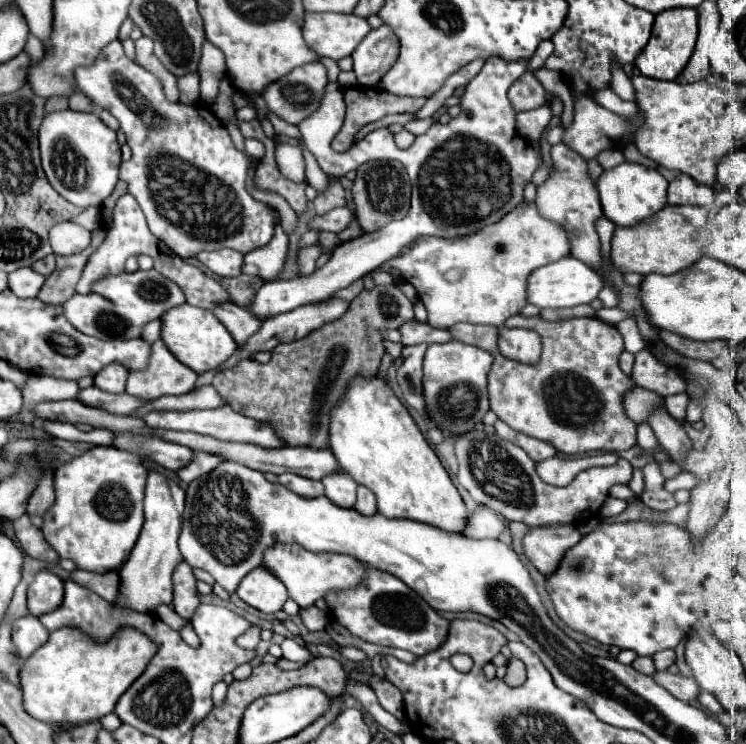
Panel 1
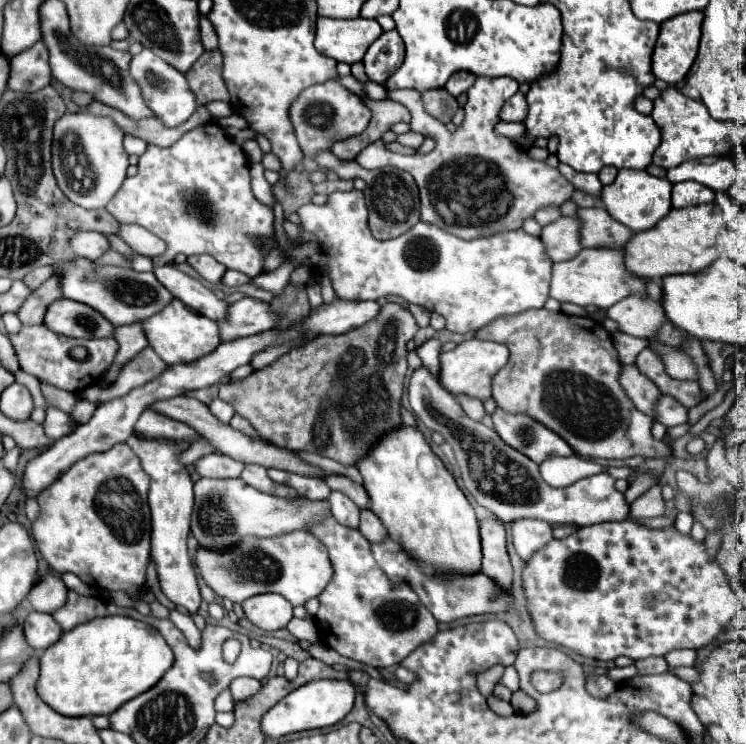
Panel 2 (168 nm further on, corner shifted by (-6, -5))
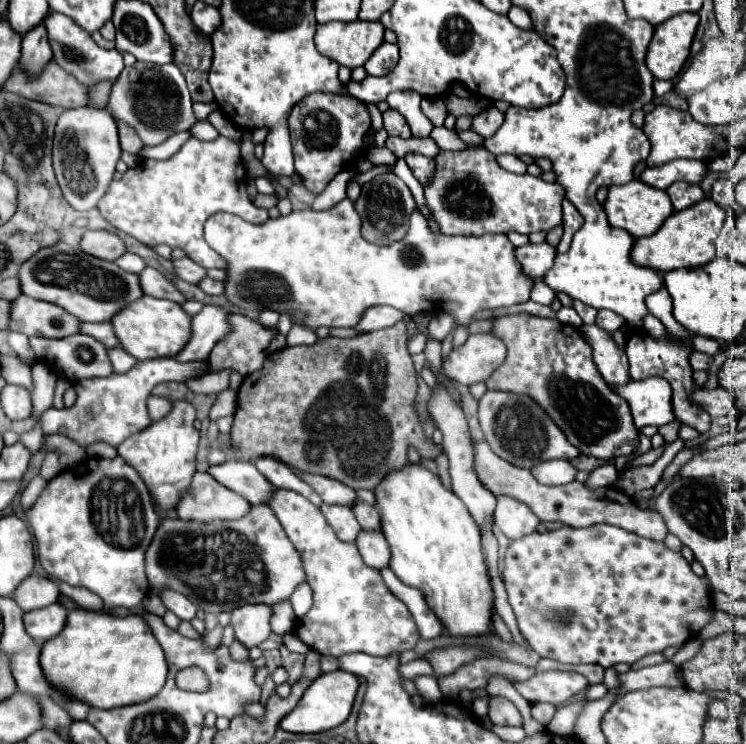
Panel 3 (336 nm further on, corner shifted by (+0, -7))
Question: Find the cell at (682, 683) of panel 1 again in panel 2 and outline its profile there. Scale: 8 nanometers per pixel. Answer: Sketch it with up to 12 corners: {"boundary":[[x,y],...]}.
{"boundary":[[693,696],[691,706],[703,726],[719,722],[707,698]]}

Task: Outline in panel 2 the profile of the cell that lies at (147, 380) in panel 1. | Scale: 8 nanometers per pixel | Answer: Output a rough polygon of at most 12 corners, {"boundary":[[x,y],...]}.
{"boundary":[[151,348],[121,368],[113,386],[89,386],[85,400],[101,406],[151,382],[167,364]]}

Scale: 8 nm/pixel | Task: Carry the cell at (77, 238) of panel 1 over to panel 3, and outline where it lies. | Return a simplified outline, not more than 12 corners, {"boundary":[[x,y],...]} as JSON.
{"boundary":[[87,230],[81,250],[101,260],[125,252],[117,234]]}

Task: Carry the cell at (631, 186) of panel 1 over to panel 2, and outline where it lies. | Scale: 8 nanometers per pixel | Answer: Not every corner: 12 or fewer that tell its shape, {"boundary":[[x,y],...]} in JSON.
{"boundary":[[619,170],[601,204],[631,232],[671,210],[671,182]]}

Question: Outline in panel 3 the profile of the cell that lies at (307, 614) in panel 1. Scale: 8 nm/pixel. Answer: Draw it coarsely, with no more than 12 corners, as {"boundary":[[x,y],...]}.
{"boundary":[[291,602],[273,606],[271,630],[283,634],[295,626]]}

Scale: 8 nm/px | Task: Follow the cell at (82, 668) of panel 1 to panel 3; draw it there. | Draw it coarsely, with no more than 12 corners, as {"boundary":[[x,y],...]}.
{"boundary":[[83,610],[43,644],[57,696],[145,702],[167,662],[141,616]]}

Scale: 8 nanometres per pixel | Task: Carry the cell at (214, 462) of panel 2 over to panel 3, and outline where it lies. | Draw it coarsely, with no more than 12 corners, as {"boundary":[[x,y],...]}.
{"boundary":[[227,460],[207,470],[255,506],[269,482],[253,462]]}

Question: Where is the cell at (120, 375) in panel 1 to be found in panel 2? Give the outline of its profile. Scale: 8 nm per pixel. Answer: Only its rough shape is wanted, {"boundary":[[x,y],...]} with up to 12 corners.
{"boundary":[[139,324],[115,328],[119,350],[105,382],[115,382],[127,364],[147,344]]}

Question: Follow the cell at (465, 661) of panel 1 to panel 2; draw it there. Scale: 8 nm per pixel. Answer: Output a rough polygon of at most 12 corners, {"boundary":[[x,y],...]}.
{"boundary":[[503,666],[476,676],[477,690],[487,698],[503,676]]}

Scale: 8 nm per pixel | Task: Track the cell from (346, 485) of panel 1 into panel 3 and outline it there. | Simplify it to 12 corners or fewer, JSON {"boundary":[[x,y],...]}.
{"boundary":[[323,504],[321,512],[345,542],[355,542],[361,526],[349,506]]}

